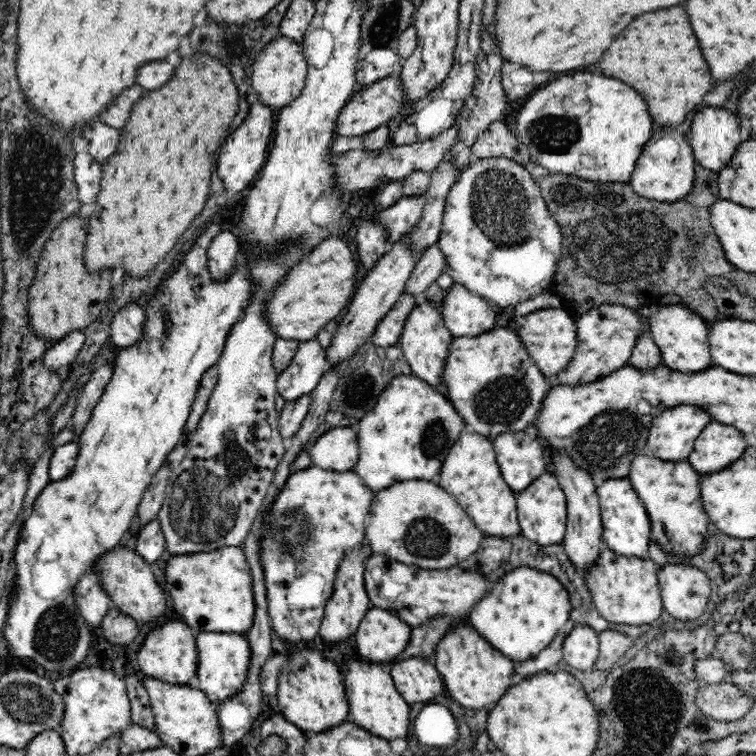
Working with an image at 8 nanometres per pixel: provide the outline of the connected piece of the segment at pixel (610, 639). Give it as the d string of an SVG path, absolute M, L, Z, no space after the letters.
M604 630L599 633L598 658L594 662L594 669L612 669L614 664L632 648L632 638L619 630Z

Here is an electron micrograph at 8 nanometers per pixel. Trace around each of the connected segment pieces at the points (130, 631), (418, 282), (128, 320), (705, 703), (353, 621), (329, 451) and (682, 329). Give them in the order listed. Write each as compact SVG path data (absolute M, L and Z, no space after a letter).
M114 606L106 612L101 627L106 640L116 644L116 646L130 644L136 638L139 629L139 625L131 616L124 614Z
M437 244L429 246L421 255L415 270L412 272L404 293L420 294L428 290L442 273L447 272L444 254Z
M141 303L128 304L114 316L109 333L115 347L134 346L145 332L146 314Z
M720 682L716 685L702 683L694 699L706 716L720 722L732 722L750 712L755 698L734 683Z
M365 539L358 548L354 548L352 552L348 552L342 558L342 564L338 566L338 572L336 572L332 596L326 602L321 618L318 636L320 644L336 644L348 640L356 632L358 624L362 622L367 610L372 607L364 580L365 560L372 554L374 552L369 545L369 541Z
M334 427L319 436L309 450L311 464L324 470L346 472L358 462L356 428Z
M647 302L647 304L638 306L635 310L645 320L647 332L659 346L662 364L684 374L706 370L710 364L713 364L710 360L709 345L709 327L711 323L698 316L692 308L687 306L687 303L685 305L663 305Z

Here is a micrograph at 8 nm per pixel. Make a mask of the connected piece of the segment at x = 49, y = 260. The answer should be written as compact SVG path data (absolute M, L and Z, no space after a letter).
M68 218L62 222L62 226L58 226L52 234L52 238L48 240L48 244L42 250L42 258L38 260L38 270L34 282L30 286L28 293L28 323L32 327L34 334L46 340L48 345L62 340L66 334L73 331L81 331L87 328L102 313L102 308L106 306L106 301L110 298L112 272L90 273L86 269L84 263L86 230L82 228L86 224L84 218Z

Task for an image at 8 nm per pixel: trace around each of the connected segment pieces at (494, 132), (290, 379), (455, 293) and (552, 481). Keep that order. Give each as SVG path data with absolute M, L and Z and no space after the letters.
M499 120L492 126L488 126L476 138L471 146L471 152L478 158L506 157L523 166L531 160L528 147L508 130L506 124Z
M316 338L299 341L294 358L278 375L278 393L286 401L311 395L327 368L326 349Z
M455 283L441 302L446 328L454 337L475 337L496 326L491 302Z
M549 470L544 471L516 496L521 534L542 546L562 545L567 528L567 500L554 474Z

